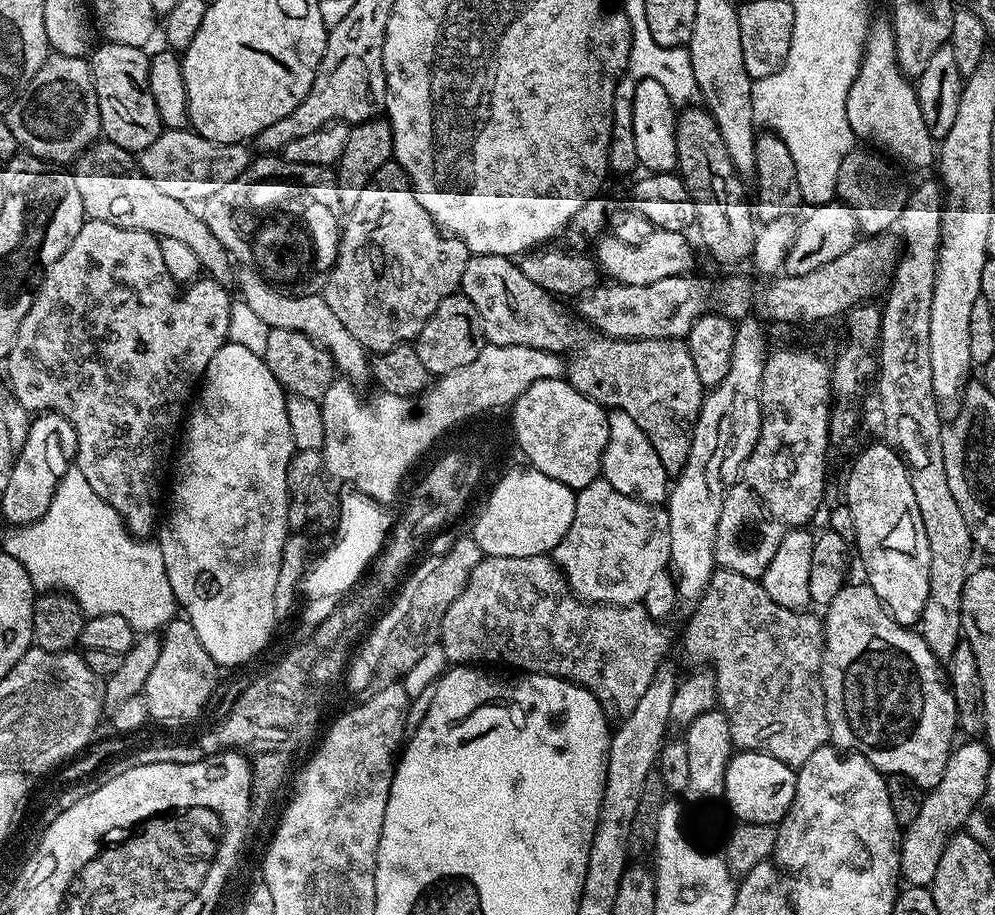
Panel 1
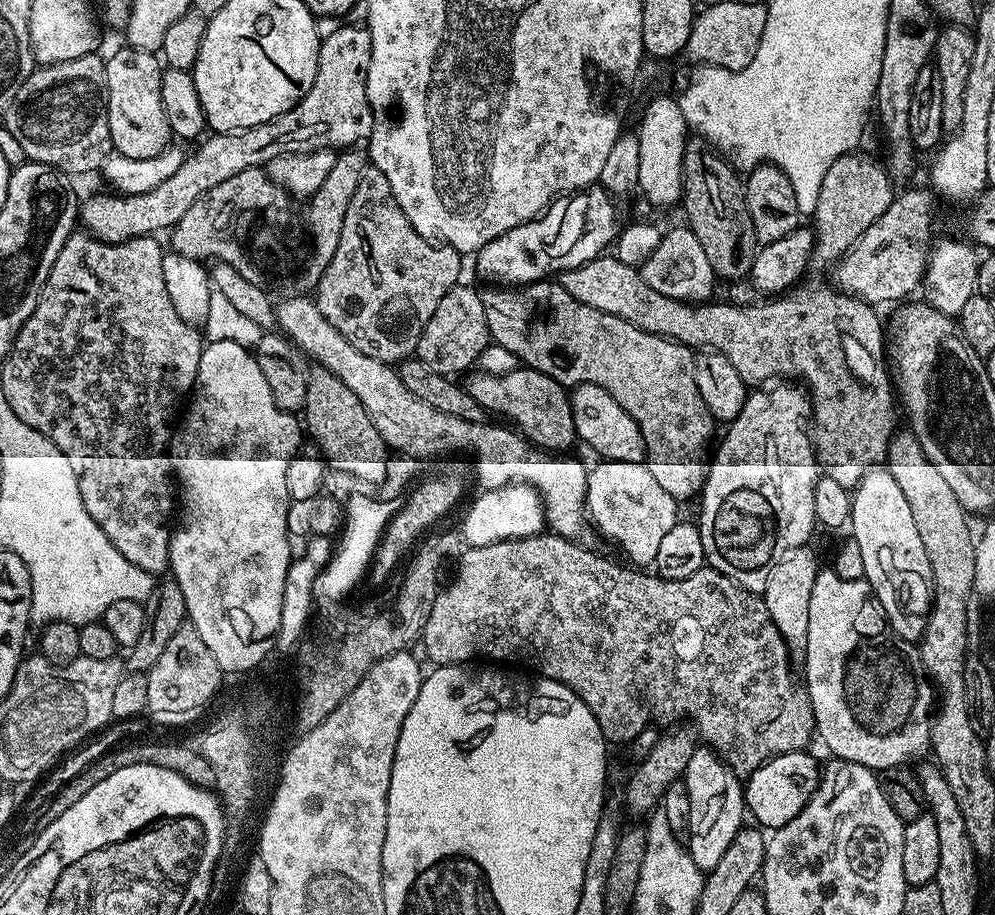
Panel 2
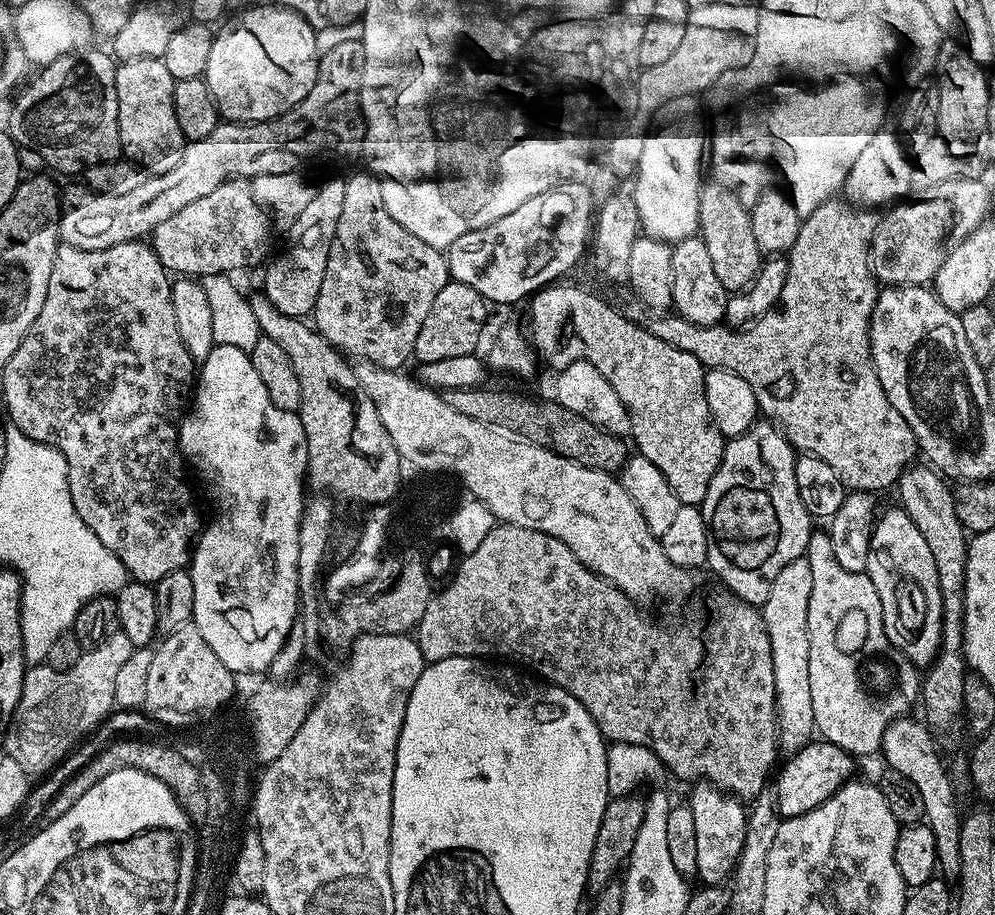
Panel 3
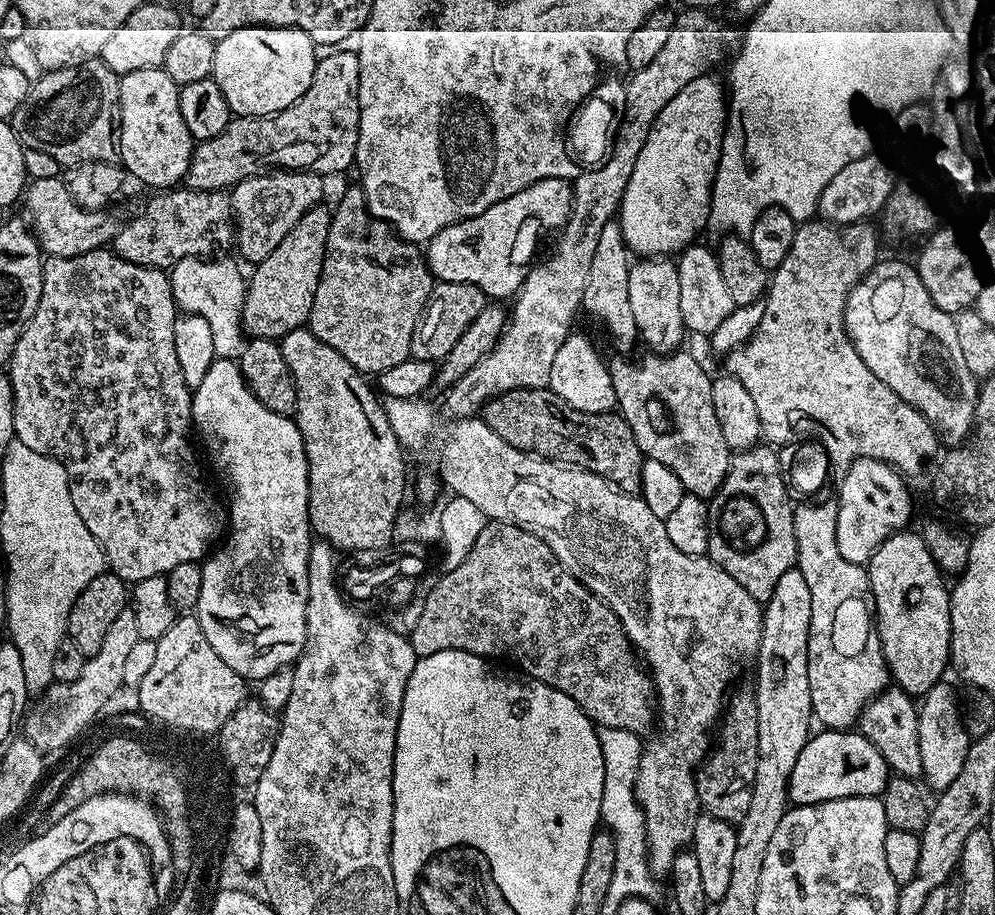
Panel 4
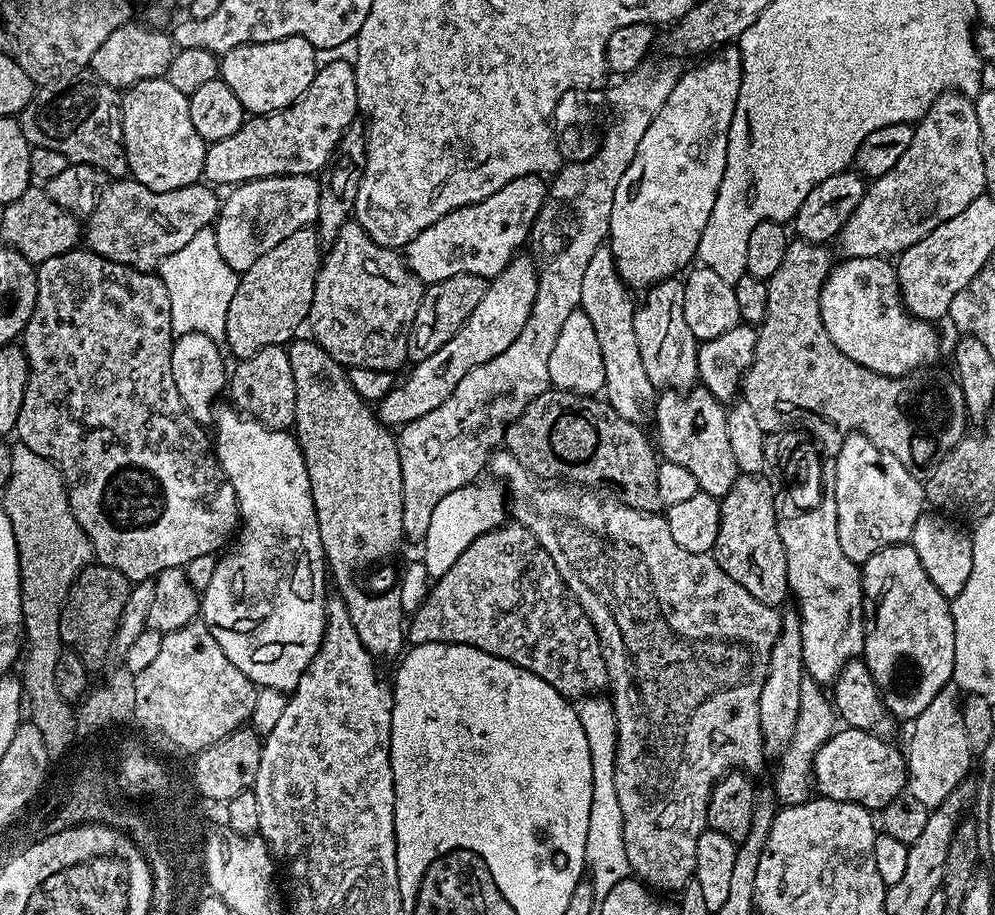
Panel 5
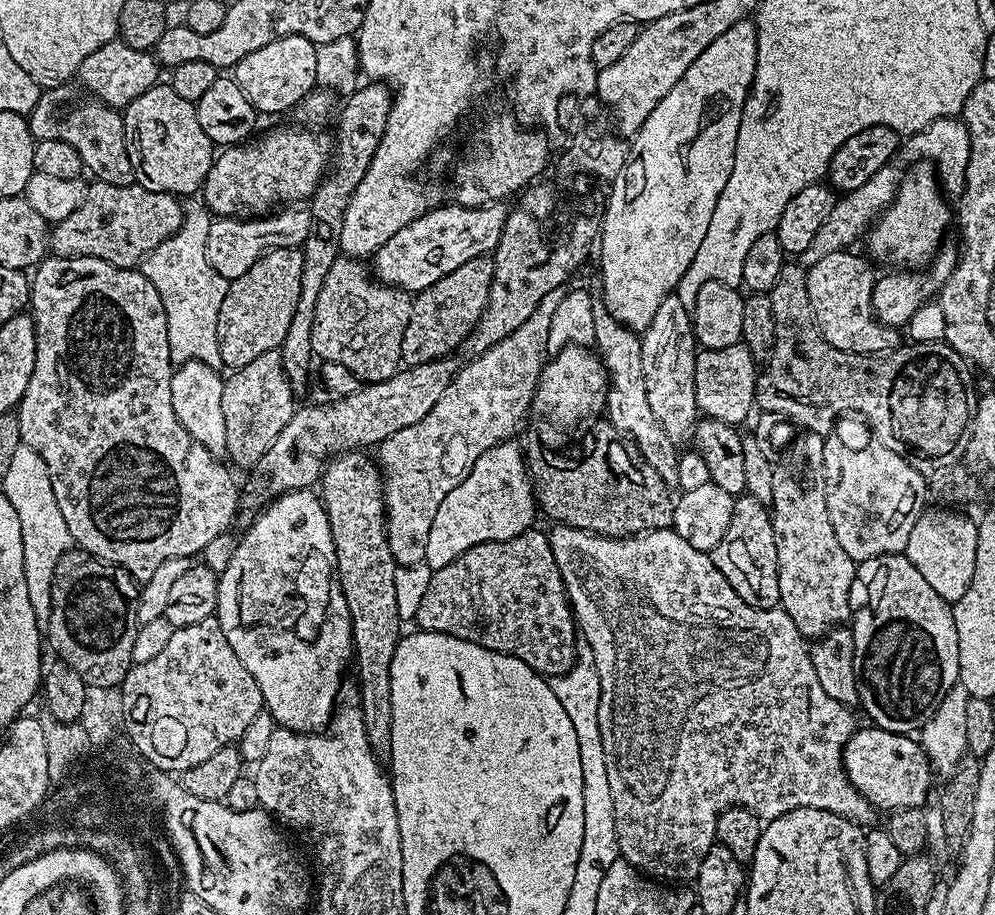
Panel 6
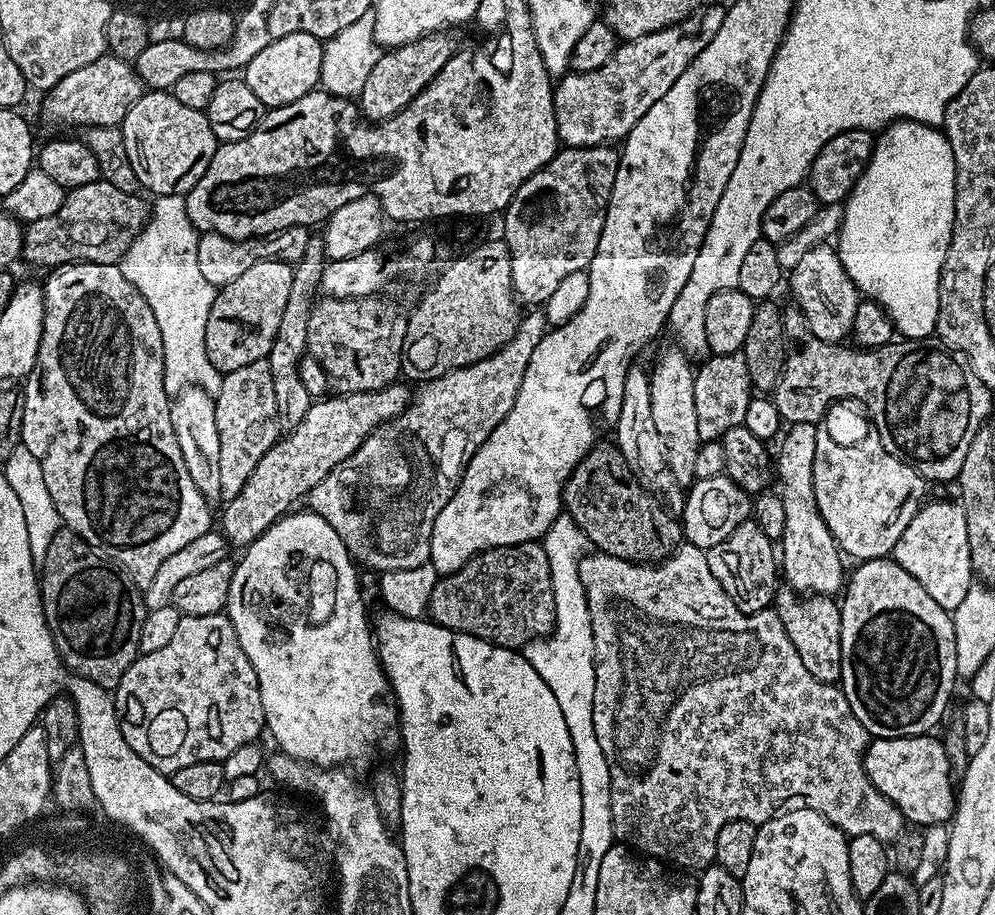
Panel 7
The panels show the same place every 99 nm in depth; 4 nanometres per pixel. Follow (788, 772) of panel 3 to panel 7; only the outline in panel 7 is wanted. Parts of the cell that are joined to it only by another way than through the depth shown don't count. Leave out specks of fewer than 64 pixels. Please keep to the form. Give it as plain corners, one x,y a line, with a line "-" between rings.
935,735
873,739
864,751
864,769
873,786
898,806
909,825
947,825
951,821
958,792
946,753

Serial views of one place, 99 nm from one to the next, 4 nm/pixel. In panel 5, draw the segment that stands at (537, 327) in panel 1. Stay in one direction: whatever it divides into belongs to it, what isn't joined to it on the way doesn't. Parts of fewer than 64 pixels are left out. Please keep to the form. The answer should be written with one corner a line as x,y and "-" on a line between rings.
693,386
683,394
676,390
664,390
655,397
654,413
656,412
656,436
654,432
654,444
658,449
659,455
663,457
664,460
669,460
670,462
678,462
678,466
686,466
686,470
690,470
690,474
694,474
694,478
698,482
700,491
715,496
717,498
723,498
729,490
734,486
734,482
741,475
740,467
738,462
734,458
734,450
730,448
730,437
726,434
726,418
728,413
726,411
725,405
721,401
714,398
714,394
710,394
710,390
706,390
703,386

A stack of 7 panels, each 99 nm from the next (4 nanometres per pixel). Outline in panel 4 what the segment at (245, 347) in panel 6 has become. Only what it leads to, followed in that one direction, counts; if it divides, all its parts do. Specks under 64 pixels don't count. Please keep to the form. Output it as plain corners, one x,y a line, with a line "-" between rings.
326,206
311,208
270,250
265,260
259,261
250,272
250,279
244,293
244,309
241,325
249,337
257,340
279,341
281,336
290,334
296,328
307,325
308,315
314,306
314,290
318,290
318,282
324,265
326,238
332,221
332,208

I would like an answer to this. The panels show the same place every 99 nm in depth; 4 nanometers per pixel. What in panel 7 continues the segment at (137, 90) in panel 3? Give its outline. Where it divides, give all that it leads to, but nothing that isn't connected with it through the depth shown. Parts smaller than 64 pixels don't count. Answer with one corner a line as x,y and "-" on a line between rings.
148,90
144,95
138,98
138,102
134,102
134,106
130,106
130,110
126,114
123,124
119,125
120,133
124,135
126,142
126,154
130,158
130,166
134,166
134,174
138,174
138,182
141,189
152,191
153,197
157,196
184,196
195,186
198,178
202,178
202,174
206,174
206,166
210,166
210,158
214,158
218,141
214,130
210,130
210,122
208,121
207,111
199,112
198,110
190,110
190,106
182,106
182,102
178,102
178,98
172,96
168,90

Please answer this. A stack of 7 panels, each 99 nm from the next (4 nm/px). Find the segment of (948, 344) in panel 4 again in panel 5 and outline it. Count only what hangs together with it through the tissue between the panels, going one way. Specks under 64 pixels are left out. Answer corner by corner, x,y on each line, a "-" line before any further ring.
882,256
841,259
829,272
818,297
826,334
854,362
883,376
906,376
940,356
940,336
933,325
912,315
900,295
900,279
891,259

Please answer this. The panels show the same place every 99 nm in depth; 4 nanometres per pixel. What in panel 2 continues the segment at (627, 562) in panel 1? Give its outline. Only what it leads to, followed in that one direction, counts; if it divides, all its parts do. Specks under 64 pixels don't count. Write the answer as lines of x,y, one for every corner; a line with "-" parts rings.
601,459
596,463
600,464
591,465
588,474
588,493
584,496
587,519
596,523
596,528
602,535
617,540
621,550
636,563
633,565
655,565
658,545
662,543
665,534
678,522
678,516
676,516
678,501
670,494
666,494
666,490
662,490
662,485
656,481
652,469
648,467
647,463
606,459

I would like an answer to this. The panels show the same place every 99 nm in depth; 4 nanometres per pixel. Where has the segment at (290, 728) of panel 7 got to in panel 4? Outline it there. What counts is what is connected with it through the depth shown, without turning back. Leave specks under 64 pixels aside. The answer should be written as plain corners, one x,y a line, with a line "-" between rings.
219,358
193,391
192,422
199,443
202,448
204,443
209,458
216,460
232,491
230,527
223,543
203,561
202,594
194,615
218,658
239,676
259,682
280,668
295,665
308,644
308,563
314,533
308,522
308,459
302,434
292,416
278,414
258,402
237,361

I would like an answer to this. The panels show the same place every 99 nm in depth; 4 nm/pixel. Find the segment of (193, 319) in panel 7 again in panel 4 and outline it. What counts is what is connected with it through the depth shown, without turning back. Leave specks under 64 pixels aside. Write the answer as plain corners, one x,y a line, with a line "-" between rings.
187,256
182,258
179,262
174,265
170,270
170,279
172,282
172,293
176,299
177,309
181,313
189,316
201,316
206,318
206,322
210,322
210,331
214,333
214,350
216,351
217,357
222,360
234,360
239,361
241,354
244,353
244,346
246,343
246,333
241,325
240,319
242,318
242,310
244,309
244,293
246,291
246,276
240,273
240,268
232,260
212,260
216,258
205,258
202,256

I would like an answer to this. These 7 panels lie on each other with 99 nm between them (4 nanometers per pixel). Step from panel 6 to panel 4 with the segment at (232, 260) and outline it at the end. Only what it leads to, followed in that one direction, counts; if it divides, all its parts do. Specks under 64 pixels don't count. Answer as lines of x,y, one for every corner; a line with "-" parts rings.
276,170
271,174
251,176
235,184
230,192
234,228
238,233
234,248
251,262
265,260
270,250
274,250
274,246
278,246
278,242
282,242
282,238
294,230
298,218
323,201
320,199
324,196
324,180
323,175
315,172

